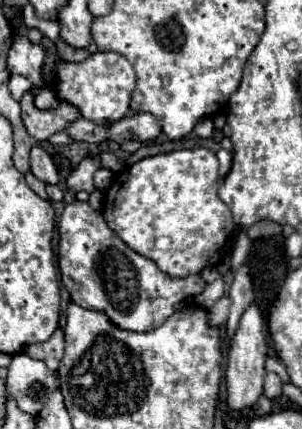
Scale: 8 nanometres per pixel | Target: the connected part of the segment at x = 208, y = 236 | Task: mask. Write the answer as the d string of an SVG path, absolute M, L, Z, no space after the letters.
M205 147L197 149L179 149L155 157L147 157L125 171L119 173L117 181L111 185L107 193L103 217L107 225L139 255L153 259L157 267L169 277L187 277L191 273L201 273L207 265L219 265L225 257L225 243L229 239L227 229L235 229L231 211L219 199L219 163L213 151Z

